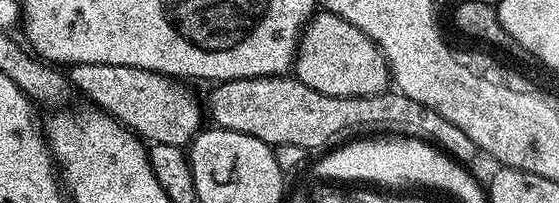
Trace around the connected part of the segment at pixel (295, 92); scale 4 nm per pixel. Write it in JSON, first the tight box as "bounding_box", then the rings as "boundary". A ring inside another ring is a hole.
{"bounding_box":[204,75,479,165],"boundary":[[[261,75],[251,79],[227,79],[213,84],[210,96],[204,100],[208,108],[208,119],[213,126],[222,127],[225,131],[248,133],[260,141],[277,149],[284,145],[300,145],[306,152],[321,152],[323,149],[341,147],[350,140],[369,136],[406,136],[426,140],[439,150],[447,153],[451,159],[463,165],[470,165],[474,155],[479,154],[478,146],[468,137],[468,133],[456,129],[448,117],[440,117],[436,109],[428,109],[428,105],[420,105],[412,97],[403,95],[397,89],[387,89],[381,95],[361,95],[360,97],[332,97],[324,93],[316,93],[316,89],[308,89],[297,77],[286,75]]]}

